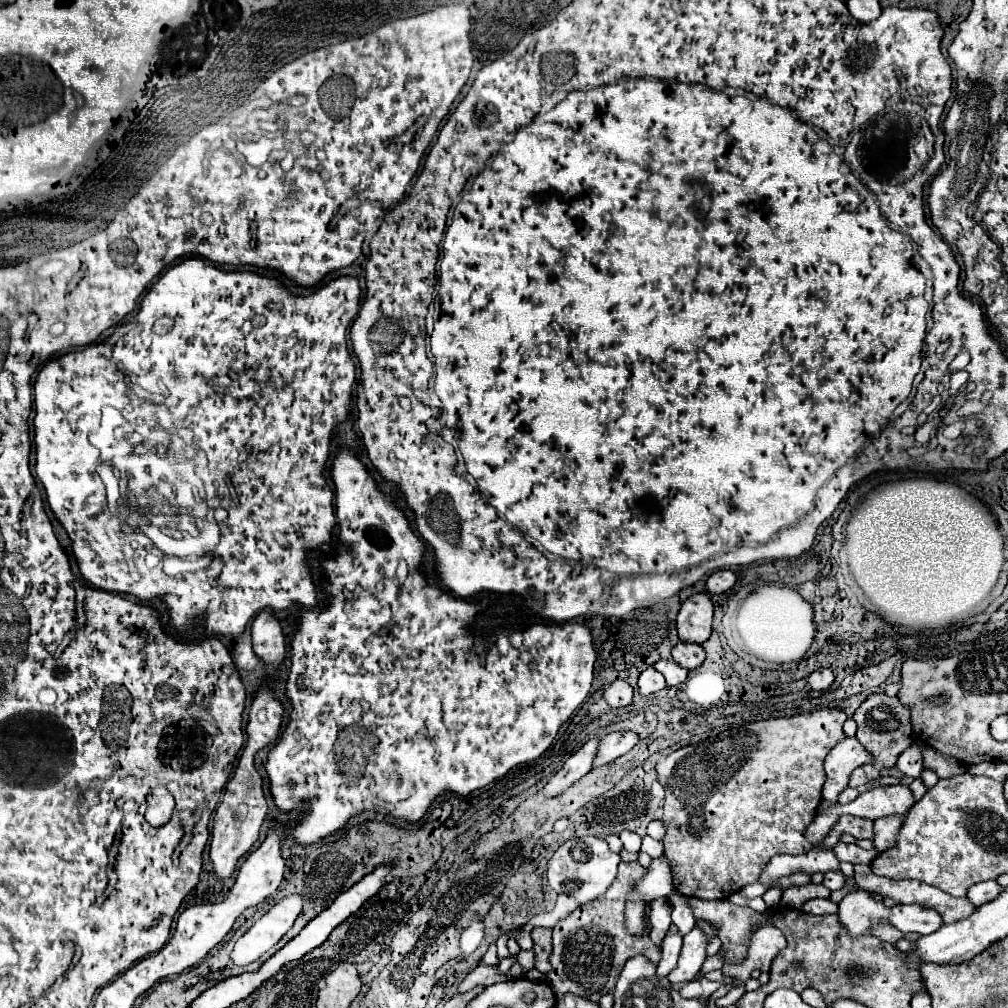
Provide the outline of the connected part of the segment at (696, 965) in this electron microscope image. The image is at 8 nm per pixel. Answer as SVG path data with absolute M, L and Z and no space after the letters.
M694 926L692 932L684 936L678 966L670 972L668 980L672 984L684 984L694 980L706 960L706 946L708 946L708 936L700 926Z

